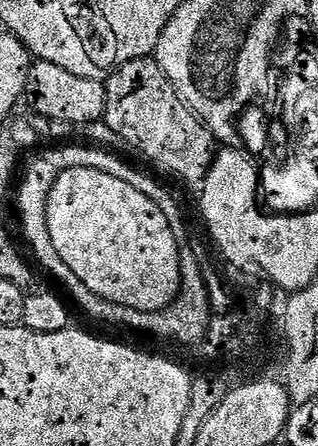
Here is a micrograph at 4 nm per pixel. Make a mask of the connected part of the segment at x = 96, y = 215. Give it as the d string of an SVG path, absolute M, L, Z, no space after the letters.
M78 163L68 166L55 179L55 187L51 187L50 197L46 205L47 229L51 233L51 240L55 243L55 248L59 251L63 262L71 267L71 271L87 285L97 296L101 296L111 303L126 304L127 307L139 309L139 311L157 311L167 308L181 293L181 250L182 246L177 245L178 234L173 232L169 225L169 220L163 215L163 211L158 207L157 202L147 199L143 191L131 187L131 183L123 183L123 179L115 179L115 175L107 175L103 171L93 168L89 163Z

